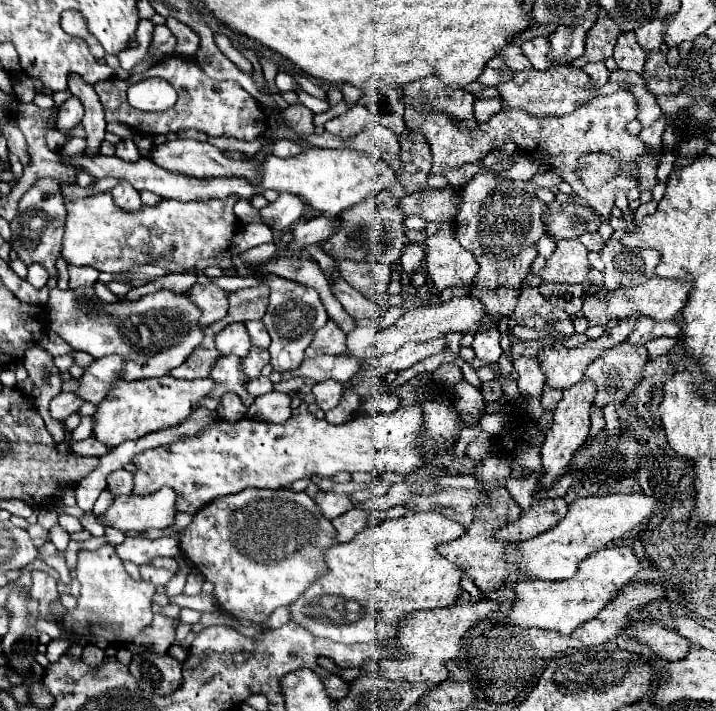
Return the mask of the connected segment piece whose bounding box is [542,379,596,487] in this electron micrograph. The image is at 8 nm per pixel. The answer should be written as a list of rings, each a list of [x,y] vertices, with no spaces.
[[[588,379],[576,383],[570,389],[564,389],[564,397],[554,411],[552,427],[546,433],[546,441],[542,445],[542,467],[546,471],[546,475],[542,479],[544,487],[554,485],[566,473],[572,455],[586,441],[588,431],[590,431],[590,409],[594,403],[594,395],[596,395],[596,385],[592,385],[592,381],[588,381]]]

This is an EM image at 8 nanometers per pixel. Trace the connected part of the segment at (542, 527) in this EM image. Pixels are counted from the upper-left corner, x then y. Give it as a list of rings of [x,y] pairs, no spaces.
[[[562,497],[558,499],[536,499],[528,511],[520,515],[516,523],[510,523],[496,531],[496,535],[504,541],[526,541],[530,537],[536,537],[548,529],[552,529],[556,523],[560,523],[568,513],[568,505]]]

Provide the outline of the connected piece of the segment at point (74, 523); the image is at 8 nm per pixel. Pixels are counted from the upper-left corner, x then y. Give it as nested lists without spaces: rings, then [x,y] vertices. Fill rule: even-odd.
[[[62,513],[62,515],[58,517],[58,525],[60,525],[64,531],[68,531],[68,533],[82,531],[82,525],[80,525],[80,521],[78,521],[76,517],[72,517],[72,515],[66,515],[66,513]]]

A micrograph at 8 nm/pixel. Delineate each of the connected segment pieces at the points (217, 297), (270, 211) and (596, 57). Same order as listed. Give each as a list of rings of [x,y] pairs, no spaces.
[[[214,283],[194,285],[190,291],[190,297],[202,311],[200,325],[204,325],[204,327],[212,325],[214,321],[224,319],[228,313],[228,291],[220,289]]]
[[[280,193],[280,197],[268,207],[264,207],[260,213],[270,229],[284,231],[284,229],[290,229],[296,221],[300,221],[300,217],[304,215],[304,209],[306,209],[306,203],[298,195]]]
[[[600,9],[596,23],[588,31],[588,37],[586,37],[586,51],[582,57],[572,61],[572,65],[584,67],[590,61],[606,61],[608,57],[612,57],[618,35],[620,35],[618,23],[604,9]]]

